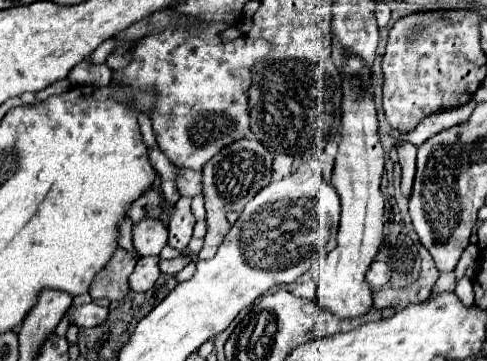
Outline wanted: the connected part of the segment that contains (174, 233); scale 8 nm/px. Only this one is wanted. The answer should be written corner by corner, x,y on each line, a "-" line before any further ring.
179,199
175,203
175,211
169,221
169,245
179,251
185,251
195,227
195,217
191,215
189,205
191,205
191,199

